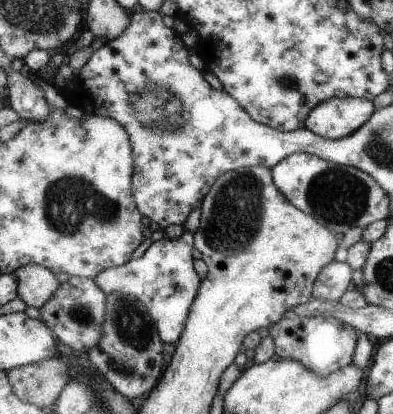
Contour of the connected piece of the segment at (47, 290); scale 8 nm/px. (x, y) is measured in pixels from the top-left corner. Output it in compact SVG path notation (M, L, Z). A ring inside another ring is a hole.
M30 264L22 266L16 272L18 278L20 298L28 306L41 310L56 296L56 292L62 287L56 273L50 268L41 265Z

